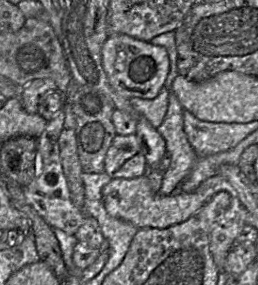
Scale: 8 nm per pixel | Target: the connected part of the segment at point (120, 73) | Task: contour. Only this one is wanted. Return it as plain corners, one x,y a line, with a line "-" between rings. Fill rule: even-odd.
110,33
102,47
102,67
112,88
127,99
153,99
164,88
170,59
164,47
124,34

